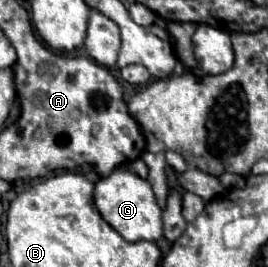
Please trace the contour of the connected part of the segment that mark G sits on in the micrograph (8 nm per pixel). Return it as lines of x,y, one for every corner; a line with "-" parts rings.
127,167
113,171
107,177
101,177
93,189
93,203
101,217
127,241
157,241
163,237
161,209
153,195
149,181
137,177

